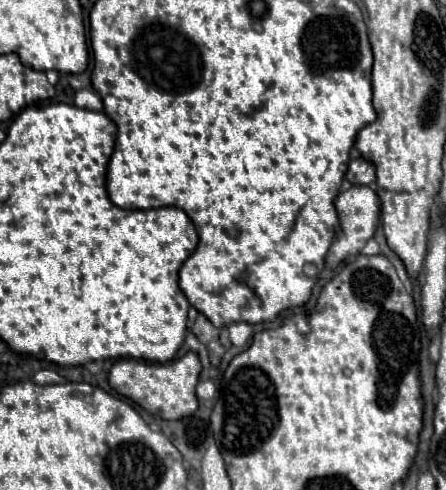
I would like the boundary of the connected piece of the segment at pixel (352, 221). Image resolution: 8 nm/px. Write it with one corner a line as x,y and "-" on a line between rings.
352,185
350,189
346,189
338,195
336,211
340,217
340,231
336,233
336,239
326,255
326,265
330,265
330,267
336,267
340,261
358,255
360,249
364,247
364,243
374,235
374,231
378,227
378,219
380,219
380,199
378,199
376,191
368,185

